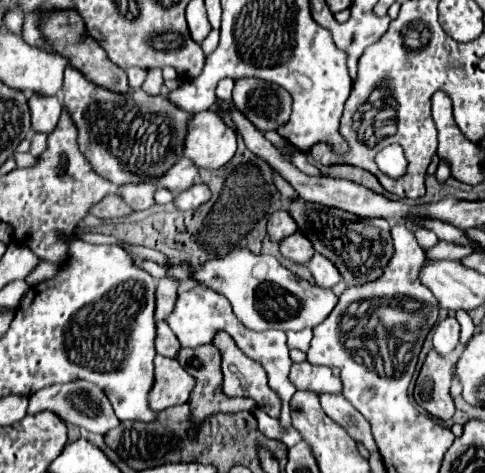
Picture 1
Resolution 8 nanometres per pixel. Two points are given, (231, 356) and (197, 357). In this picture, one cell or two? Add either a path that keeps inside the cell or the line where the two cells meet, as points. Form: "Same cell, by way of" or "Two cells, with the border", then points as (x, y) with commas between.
Two cells, with the border (213, 344), (216, 348), (220, 349), (222, 355), (222, 390), (224, 394), (231, 397), (252, 398), (258, 406)

